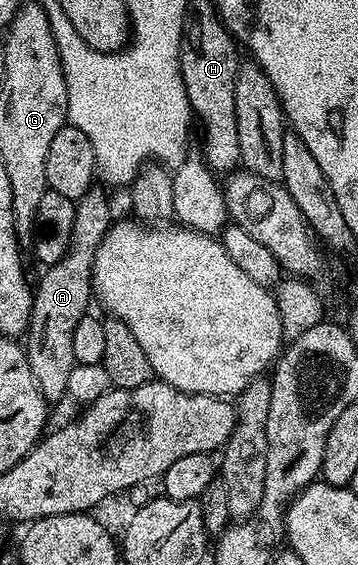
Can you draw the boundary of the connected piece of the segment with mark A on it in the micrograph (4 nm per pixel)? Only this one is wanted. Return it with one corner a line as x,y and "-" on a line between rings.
95,184
85,192
85,196
77,199
73,216
73,236
69,240
65,256
61,256
55,266
46,267
42,271
44,274
40,276
39,283
36,281
33,286
31,324
25,335
25,349
33,380
51,404
67,398
69,372
73,372
77,364
73,356
73,328
77,328
82,318
88,317
87,305
92,305
93,302
93,260
97,248
103,243
103,238
113,225
106,192
108,193
102,185

